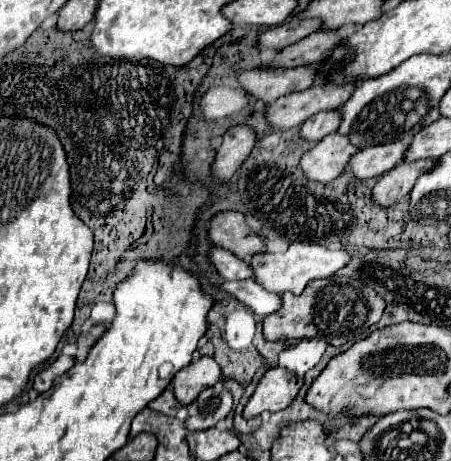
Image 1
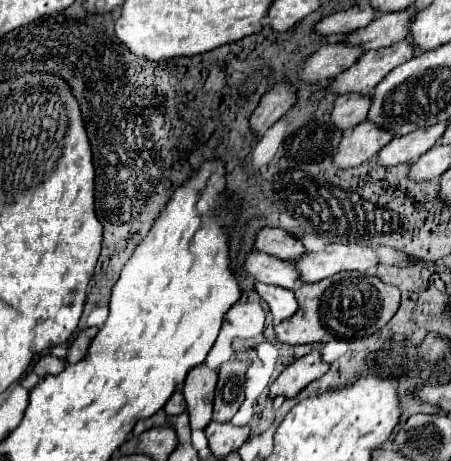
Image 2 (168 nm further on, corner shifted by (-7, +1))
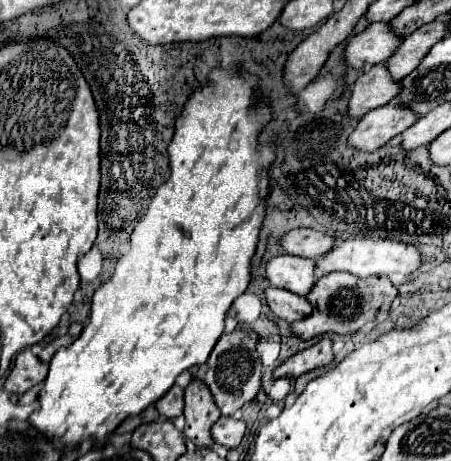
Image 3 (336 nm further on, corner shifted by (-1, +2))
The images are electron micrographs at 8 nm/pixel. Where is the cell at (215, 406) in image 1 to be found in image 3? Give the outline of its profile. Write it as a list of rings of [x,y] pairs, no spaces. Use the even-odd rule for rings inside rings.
[[[237,329],[233,333],[223,333],[217,345],[213,347],[209,359],[203,365],[193,365],[189,369],[191,377],[205,381],[205,385],[215,397],[217,407],[221,409],[221,415],[233,415],[247,401],[253,401],[257,397],[263,377],[263,365],[257,353],[257,343],[259,343],[259,335],[253,331]]]

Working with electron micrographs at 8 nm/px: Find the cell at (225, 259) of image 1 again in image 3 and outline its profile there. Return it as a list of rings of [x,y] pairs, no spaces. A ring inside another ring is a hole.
[[[277,255],[267,265],[267,281],[305,297],[315,287],[315,261],[295,255]]]

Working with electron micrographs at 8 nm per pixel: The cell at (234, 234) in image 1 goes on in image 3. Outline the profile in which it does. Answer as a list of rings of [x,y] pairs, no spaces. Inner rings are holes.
[[[293,229],[283,239],[281,245],[287,253],[299,257],[321,257],[333,249],[335,237],[317,229]]]

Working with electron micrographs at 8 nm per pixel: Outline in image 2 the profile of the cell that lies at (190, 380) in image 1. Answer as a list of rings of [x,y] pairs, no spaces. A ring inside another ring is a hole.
[[[199,364],[189,370],[185,378],[183,396],[191,416],[191,428],[205,428],[211,422],[213,392],[217,386],[219,372],[207,364]]]

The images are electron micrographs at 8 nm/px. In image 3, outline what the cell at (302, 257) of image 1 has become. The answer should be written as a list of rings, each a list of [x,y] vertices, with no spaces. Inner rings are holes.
[[[347,239],[337,241],[333,251],[329,255],[323,255],[317,259],[317,269],[323,273],[331,271],[347,271],[357,277],[369,277],[369,275],[411,275],[421,267],[421,251],[415,245],[391,241],[391,239]]]

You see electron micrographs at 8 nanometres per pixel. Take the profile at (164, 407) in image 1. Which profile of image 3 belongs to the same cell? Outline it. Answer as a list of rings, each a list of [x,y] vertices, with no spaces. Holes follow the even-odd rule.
[[[173,385],[157,403],[155,409],[159,411],[159,415],[163,415],[165,419],[175,419],[183,413],[183,389],[179,385]]]

